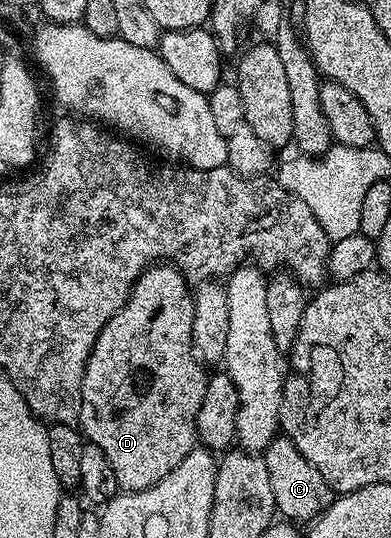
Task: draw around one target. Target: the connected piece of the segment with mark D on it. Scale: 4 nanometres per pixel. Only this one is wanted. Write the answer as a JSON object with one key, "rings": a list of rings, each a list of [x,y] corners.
{"rings":[[[174,265],[149,267],[144,271],[143,276],[135,282],[135,288],[131,290],[131,295],[127,298],[127,304],[121,309],[117,309],[117,313],[108,321],[105,329],[101,329],[91,350],[81,385],[81,417],[78,426],[81,428],[86,442],[97,445],[97,449],[101,449],[101,453],[105,453],[105,458],[109,460],[109,466],[113,468],[113,474],[117,477],[119,486],[124,492],[144,491],[157,485],[157,481],[161,481],[161,477],[173,473],[173,469],[177,469],[177,465],[181,465],[181,461],[185,461],[187,454],[196,450],[195,418],[197,417],[197,409],[201,409],[201,400],[205,398],[209,375],[208,372],[203,372],[206,371],[204,364],[200,363],[199,357],[195,353],[195,347],[191,343],[194,308],[195,297],[192,288],[189,286],[187,278]]]}

